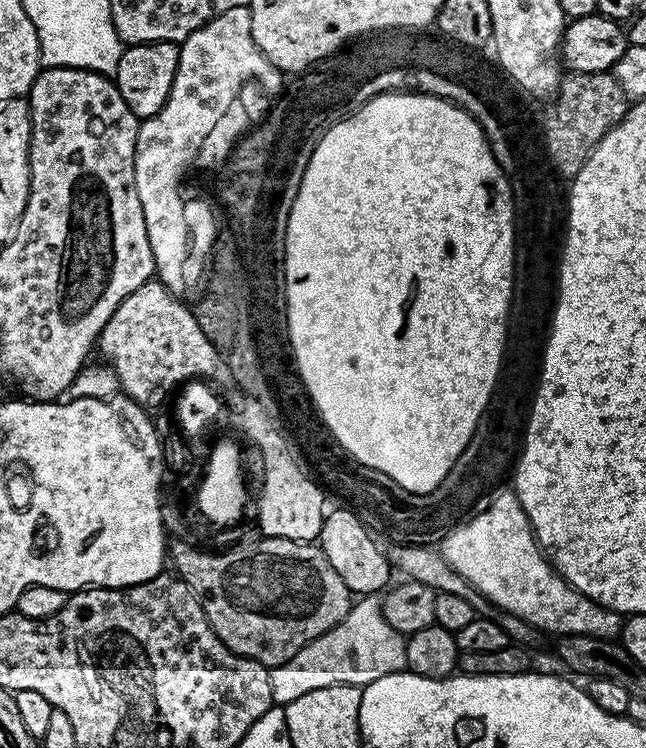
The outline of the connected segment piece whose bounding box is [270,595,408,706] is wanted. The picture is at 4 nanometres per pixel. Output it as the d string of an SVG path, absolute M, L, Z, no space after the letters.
M375 595L357 599L352 605L352 609L326 634L322 634L314 642L310 642L294 658L290 658L286 663L279 664L277 668L270 671L270 690L272 691L272 702L276 706L285 706L299 698L302 694L307 694L312 690L319 690L323 687L338 686L339 684L366 685L382 678L386 674L405 671L408 659L404 649L406 640L400 635L390 622L386 622L384 609L381 601Z

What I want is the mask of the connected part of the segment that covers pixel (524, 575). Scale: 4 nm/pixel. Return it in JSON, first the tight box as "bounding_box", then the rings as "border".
{"bounding_box":[442,491,621,640],"border":[[[515,491],[497,492],[485,512],[448,533],[442,541],[442,551],[446,562],[477,588],[489,605],[522,618],[541,633],[556,632],[557,637],[595,636],[597,640],[611,640],[621,635],[621,613],[611,612],[586,598],[557,573],[537,544]]]}

